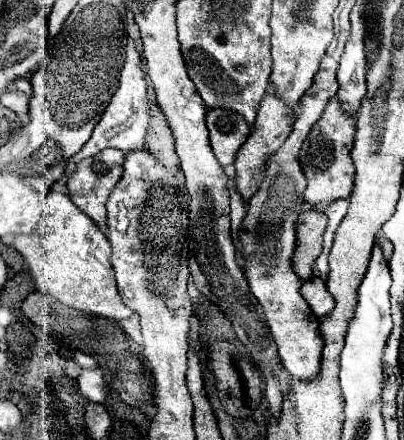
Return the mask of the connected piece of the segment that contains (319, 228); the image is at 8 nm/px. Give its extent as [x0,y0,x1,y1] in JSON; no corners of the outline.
[291,210,327,280]

